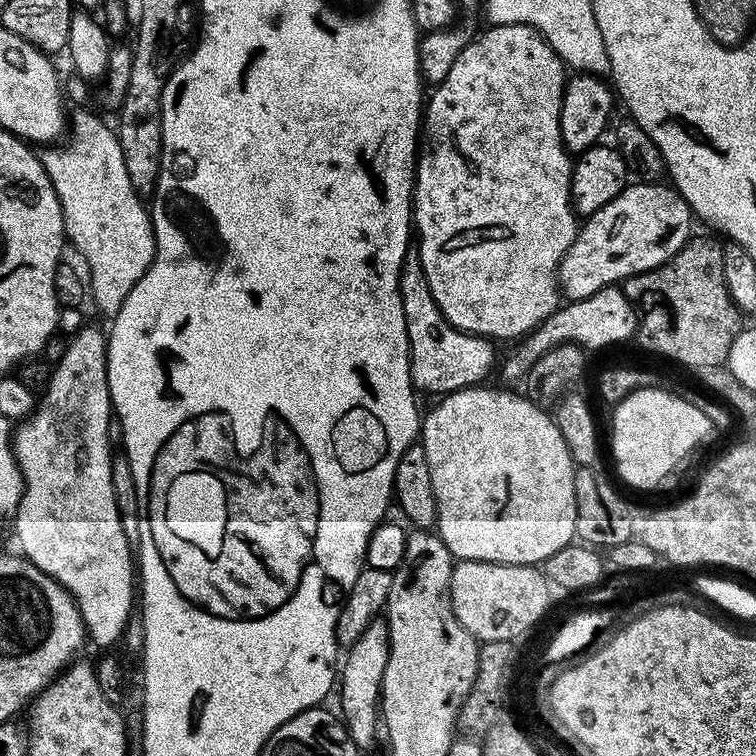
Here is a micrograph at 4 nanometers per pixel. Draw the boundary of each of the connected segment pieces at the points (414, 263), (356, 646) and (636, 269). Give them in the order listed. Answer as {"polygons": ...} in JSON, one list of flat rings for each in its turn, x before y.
{"polygons":[[[409,251,400,267,400,297,408,331,410,378,417,393,447,394,463,388,480,386,492,372,496,360,493,341,486,336,458,330,444,317,430,294,426,274,420,265,419,251]],[[377,618,372,620,366,630,362,630,362,638,346,649,342,656,342,667,338,672,338,696,340,692,340,708,342,719,348,729,350,738,361,750,372,748,376,744,376,728,382,724,382,701,380,698,380,683,386,674,386,662,390,658,390,638,388,637,387,619]],[[632,182,602,210,579,225,570,250,560,263,558,287,568,300,590,298,603,288,619,285,629,276,664,264,693,235,694,213,675,187,664,182]]]}

